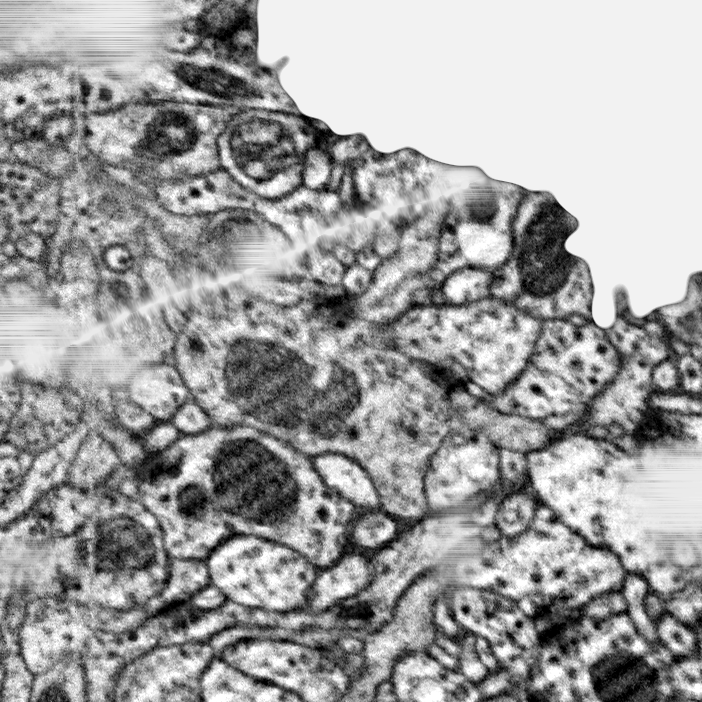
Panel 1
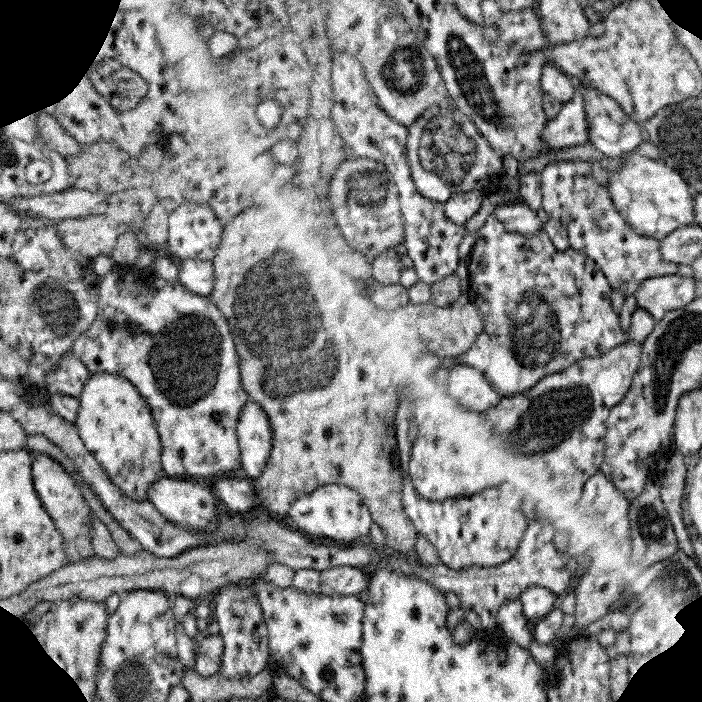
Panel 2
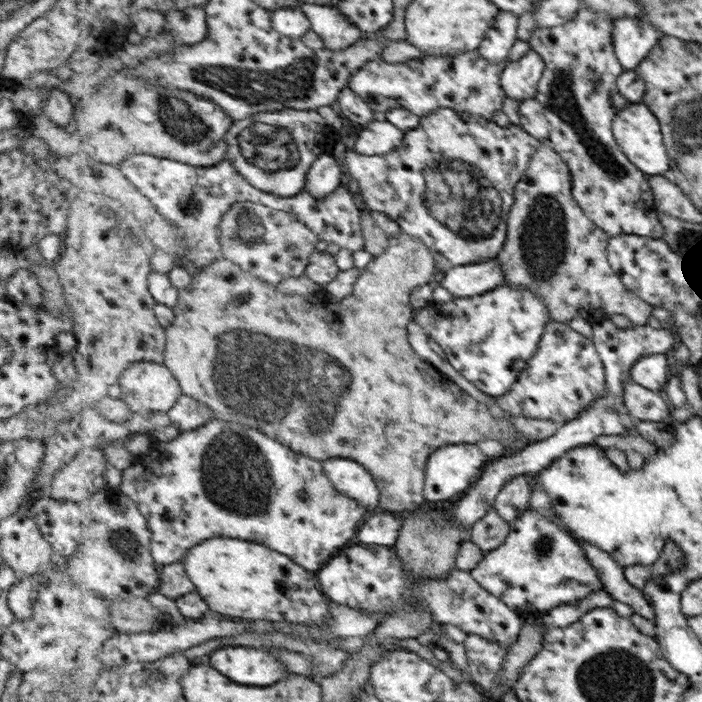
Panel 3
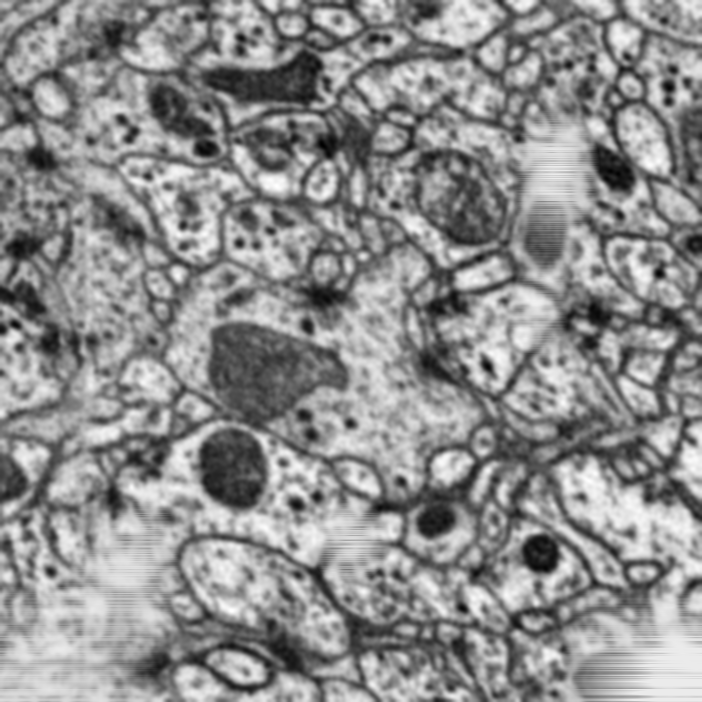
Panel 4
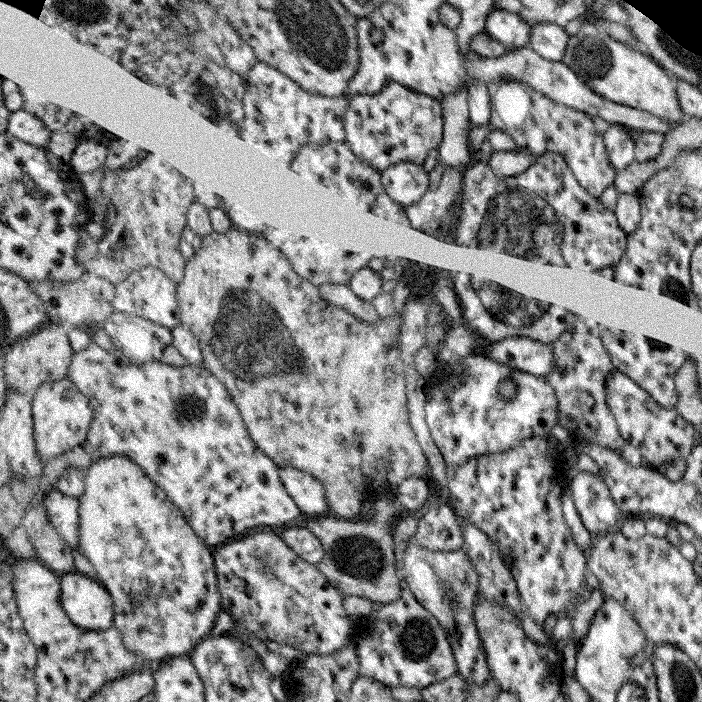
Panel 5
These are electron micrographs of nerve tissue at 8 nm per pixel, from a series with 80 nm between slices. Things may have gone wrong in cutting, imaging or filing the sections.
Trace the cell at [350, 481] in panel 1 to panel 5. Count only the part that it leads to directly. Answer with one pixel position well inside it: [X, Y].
[310, 495]

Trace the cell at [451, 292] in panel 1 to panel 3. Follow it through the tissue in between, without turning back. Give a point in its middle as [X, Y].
[470, 281]

